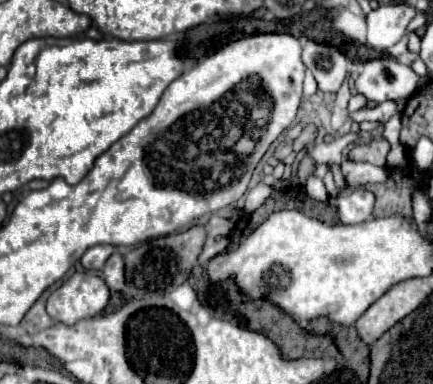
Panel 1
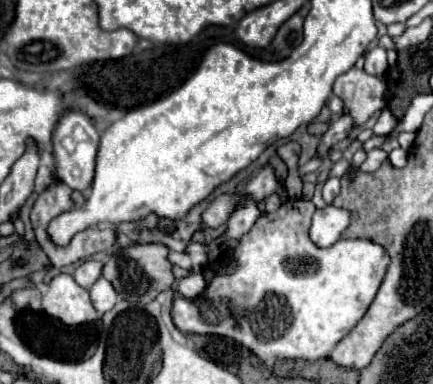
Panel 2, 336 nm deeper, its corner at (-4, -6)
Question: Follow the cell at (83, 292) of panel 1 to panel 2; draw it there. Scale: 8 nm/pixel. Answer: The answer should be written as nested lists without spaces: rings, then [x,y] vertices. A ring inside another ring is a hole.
[[[64,273],[52,277],[40,301],[44,311],[50,317],[62,321],[64,325],[82,325],[98,319],[98,313],[92,307],[88,291]]]

